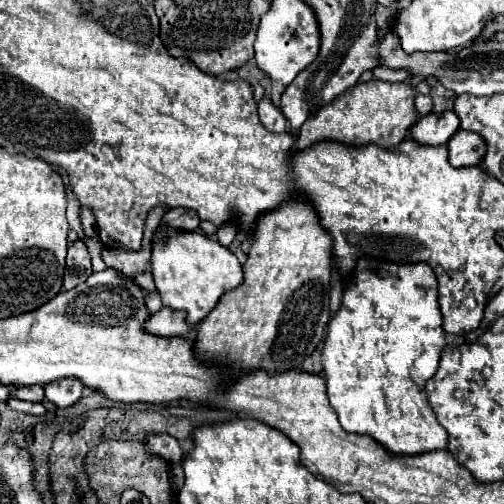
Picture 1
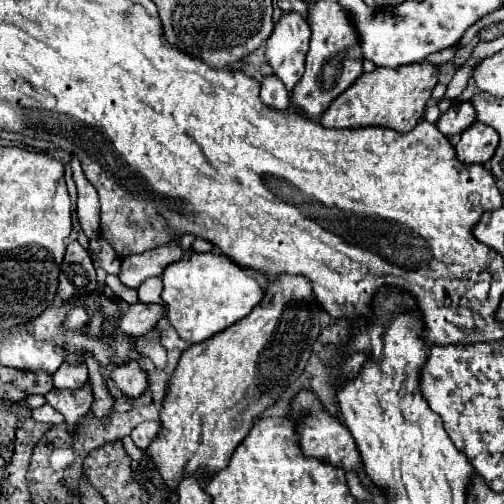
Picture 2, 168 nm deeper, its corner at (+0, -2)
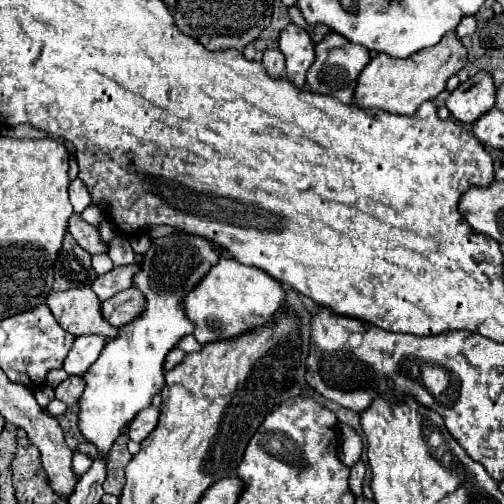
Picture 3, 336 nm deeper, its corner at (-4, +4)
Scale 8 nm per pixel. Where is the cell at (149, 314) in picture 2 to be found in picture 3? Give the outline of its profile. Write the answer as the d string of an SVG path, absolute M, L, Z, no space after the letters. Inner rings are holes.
M134 286L114 294L112 298L100 304L104 320L116 328L120 328L120 324L128 324L128 320L134 320L142 310L144 310L144 296Z

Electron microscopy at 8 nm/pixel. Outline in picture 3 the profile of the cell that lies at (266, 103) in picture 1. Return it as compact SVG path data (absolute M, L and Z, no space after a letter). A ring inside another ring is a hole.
M266 48L262 62L264 62L264 66L266 66L266 70L268 70L270 76L282 76L284 74L286 66L284 66L284 54L280 50Z

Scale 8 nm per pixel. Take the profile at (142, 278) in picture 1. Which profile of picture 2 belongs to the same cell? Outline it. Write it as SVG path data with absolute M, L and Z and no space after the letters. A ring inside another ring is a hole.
M100 236L90 240L90 248L94 250L94 264L102 266L108 274L118 274L120 272L120 258L112 250L112 246L104 244Z

